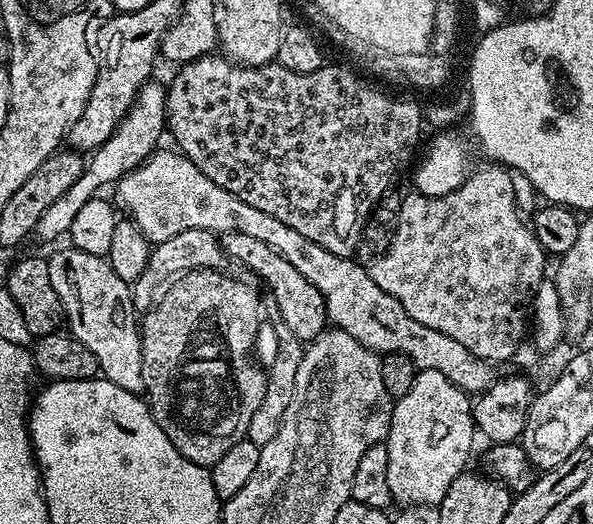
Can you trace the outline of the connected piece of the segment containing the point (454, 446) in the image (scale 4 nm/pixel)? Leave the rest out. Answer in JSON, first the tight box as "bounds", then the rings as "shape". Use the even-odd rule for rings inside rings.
{"bounds":[384,370,476,507],"shape":[[[418,370],[412,381],[412,388],[397,399],[390,421],[390,431],[384,443],[388,452],[388,488],[390,497],[399,507],[437,506],[444,500],[452,480],[467,469],[466,461],[470,458],[470,449],[476,439],[476,427],[472,413],[472,398],[448,376],[435,370]]]}

